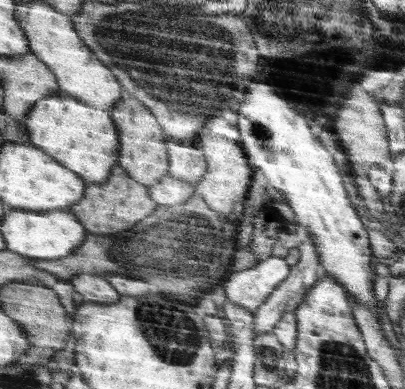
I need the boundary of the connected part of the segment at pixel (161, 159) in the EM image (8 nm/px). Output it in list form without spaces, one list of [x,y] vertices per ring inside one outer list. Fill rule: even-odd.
[[[126,95],[112,107],[111,115],[121,134],[121,157],[117,165],[126,168],[129,175],[148,187],[159,183],[169,174],[169,149],[166,147],[169,137],[162,130],[157,117],[146,104]]]

